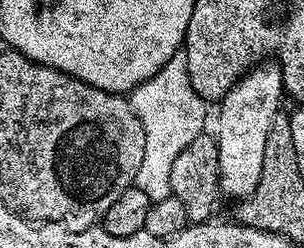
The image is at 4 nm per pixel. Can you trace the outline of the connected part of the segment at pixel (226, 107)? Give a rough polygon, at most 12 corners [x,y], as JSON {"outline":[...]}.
{"outline":[[258,63],[219,102],[217,175],[244,199],[263,175],[281,67]]}

